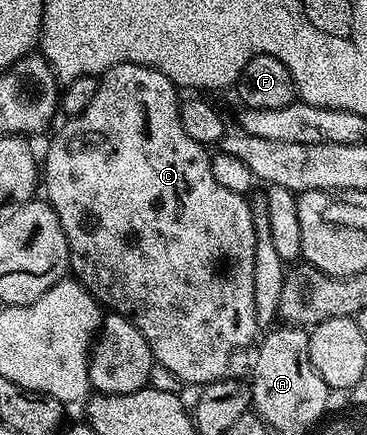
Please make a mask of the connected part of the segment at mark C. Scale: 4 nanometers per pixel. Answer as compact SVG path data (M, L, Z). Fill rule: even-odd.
M142 64L111 66L101 73L99 90L95 90L95 98L88 104L87 110L78 116L68 117L64 121L66 124L54 134L45 152L45 160L43 156L43 196L55 214L59 214L63 234L69 243L69 267L77 283L83 285L97 299L97 303L110 313L126 316L137 327L139 334L147 338L147 346L151 346L154 361L160 367L162 364L171 375L178 376L182 385L204 386L213 380L222 379L228 373L225 371L233 355L249 343L252 345L259 336L255 318L255 222L250 201L244 195L227 190L215 182L210 153L206 145L195 142L195 138L190 138L187 130L183 130L183 122L179 118L180 109L177 85L159 70Z

